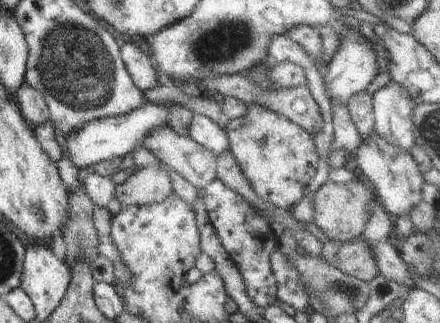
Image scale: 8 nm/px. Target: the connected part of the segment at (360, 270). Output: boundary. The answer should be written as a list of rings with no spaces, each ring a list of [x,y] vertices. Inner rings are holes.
[[[358,239],[339,245],[336,256],[338,271],[366,283],[372,281],[379,274],[371,254],[372,250],[366,240]]]

